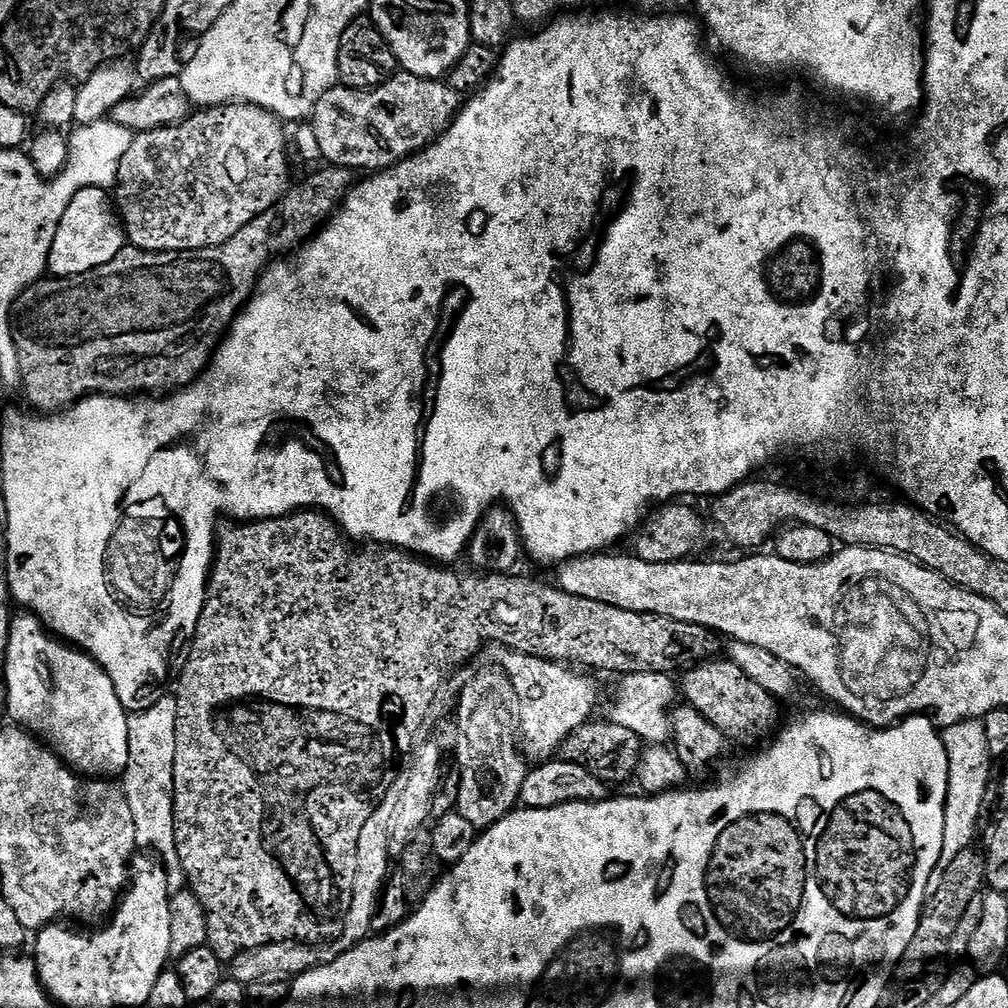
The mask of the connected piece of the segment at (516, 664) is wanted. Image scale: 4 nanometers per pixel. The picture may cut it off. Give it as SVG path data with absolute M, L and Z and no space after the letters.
M525 652L508 654L502 665L502 671L508 676L518 694L518 700L523 705L526 715L520 721L519 731L522 733L522 752L529 761L547 762L560 751L560 744L578 730L578 726L589 723L593 719L592 711L596 708L596 684L588 676L579 676L579 671L565 666L563 663L554 660L543 660L534 658Z

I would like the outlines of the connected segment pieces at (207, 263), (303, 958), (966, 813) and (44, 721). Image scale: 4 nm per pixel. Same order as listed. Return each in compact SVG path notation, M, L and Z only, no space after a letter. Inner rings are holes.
M335 166L323 167L318 169L301 188L297 188L297 186L290 187L276 205L270 206L265 213L259 214L249 225L242 227L238 234L234 234L229 241L222 245L214 245L206 249L186 249L184 252L147 252L140 248L125 246L118 254L114 254L114 258L110 258L110 262L106 262L94 270L80 272L76 276L41 278L32 284L12 305L13 345L18 346L20 383L22 392L28 395L29 402L33 404L31 407L44 414L56 414L63 409L71 408L77 400L82 400L84 397L93 394L107 394L110 396L160 394L165 390L187 388L208 367L208 361L211 360L218 341L231 328L232 321L236 319L244 305L252 299L252 293L257 291L260 277L264 275L264 269L281 254L288 254L284 252L290 251L289 253L291 253L297 246L311 240L320 231L321 227L332 219L336 209L343 204L348 191L354 187L353 169Z
M401 771L394 785L387 791L380 802L376 813L366 822L366 826L360 835L358 842L358 874L354 882L354 898L350 906L348 921L339 936L333 941L323 944L301 944L298 942L285 942L283 944L267 944L261 948L255 948L235 956L230 961L231 979L237 980L239 984L250 985L259 980L272 978L295 978L304 972L308 972L318 965L326 965L336 961L344 953L348 953L361 940L369 939L372 932L372 919L378 902L378 894L384 889L384 879L388 877L388 870L392 866L392 857L389 852L391 826L394 820L394 809L400 801L400 796L406 791L410 783L409 771Z
M978 718L964 720L962 723L947 725L942 732L946 746L948 762L948 784L946 806L943 814L942 854L939 856L936 870L930 872L927 879L926 896L935 894L943 879L942 870L950 866L950 861L962 850L973 845L978 820L986 798L990 782L990 763L992 757L986 746L986 730L983 721Z
M20 615L12 621L8 657L2 670L2 679L8 684L6 715L12 719L9 721L28 729L33 736L51 748L73 772L88 778L119 777L126 770L130 758L129 713L114 690L114 682L110 682L106 670L102 670L102 666L93 656L57 638L40 623L37 616Z

